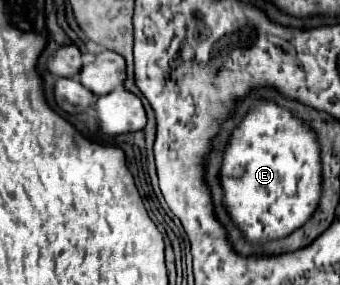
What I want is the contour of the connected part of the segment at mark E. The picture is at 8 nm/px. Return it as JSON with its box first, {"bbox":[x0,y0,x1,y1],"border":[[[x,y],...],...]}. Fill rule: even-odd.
{"bbox":[223,101,321,243],"border":[[[259,101],[233,131],[223,157],[225,207],[247,241],[263,243],[299,229],[321,197],[321,159],[315,133],[287,109]]]}

